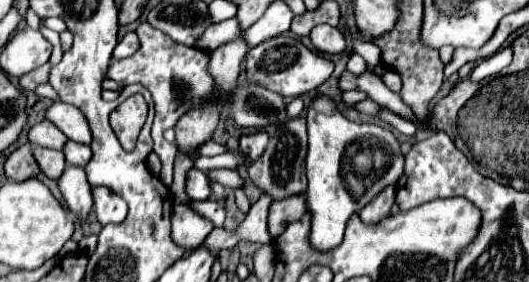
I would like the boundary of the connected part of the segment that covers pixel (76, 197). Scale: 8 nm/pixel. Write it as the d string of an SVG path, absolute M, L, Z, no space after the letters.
M68 165L58 179L58 189L68 209L80 219L86 219L92 209L92 187L84 177L84 169Z

